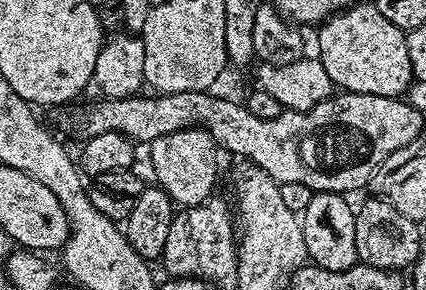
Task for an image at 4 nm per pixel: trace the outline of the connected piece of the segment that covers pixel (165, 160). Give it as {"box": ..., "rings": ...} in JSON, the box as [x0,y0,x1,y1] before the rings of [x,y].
{"box":[147,126,219,208],"rings":[[[195,126],[171,132],[151,141],[147,152],[153,163],[156,184],[170,195],[174,204],[184,208],[199,206],[214,194],[219,151],[206,129]]]}

